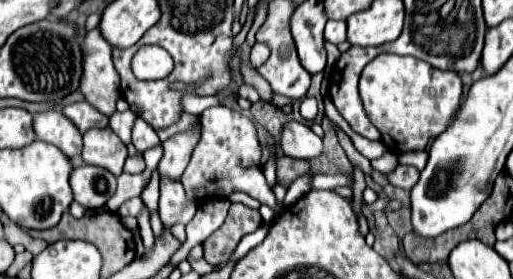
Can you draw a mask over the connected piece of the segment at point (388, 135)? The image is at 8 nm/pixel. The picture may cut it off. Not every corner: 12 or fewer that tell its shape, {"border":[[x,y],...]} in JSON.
{"border":[[380,54],[360,98],[386,148],[424,150],[460,108],[458,72]]}

